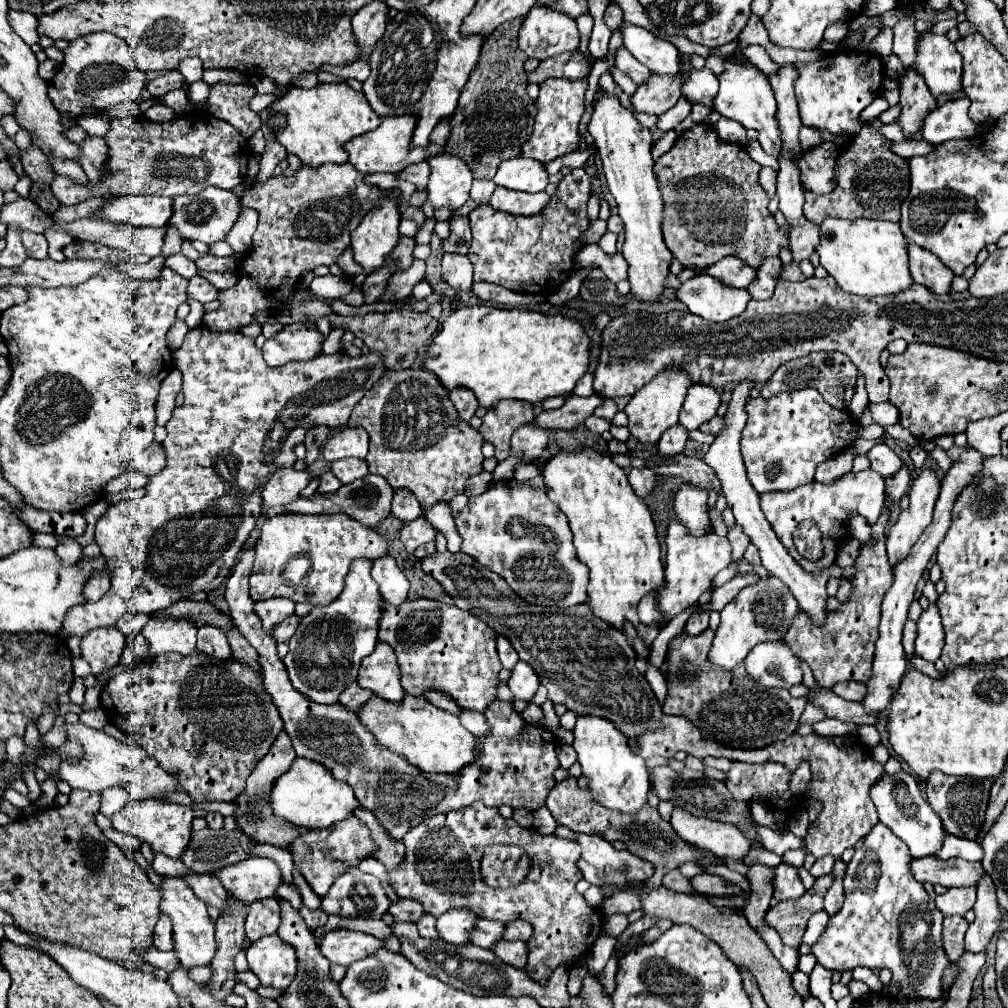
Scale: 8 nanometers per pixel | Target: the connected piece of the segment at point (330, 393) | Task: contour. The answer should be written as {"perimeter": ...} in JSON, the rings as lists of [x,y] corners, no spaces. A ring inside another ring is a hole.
{"perimeter":[[[204,324],[192,328],[186,338],[184,338],[184,344],[172,354],[174,358],[174,364],[176,368],[182,372],[182,390],[184,390],[184,404],[182,406],[176,406],[174,412],[172,412],[172,418],[168,420],[166,424],[166,440],[162,442],[164,446],[164,452],[166,452],[166,466],[164,470],[160,470],[160,474],[152,476],[146,484],[146,494],[140,498],[140,500],[120,500],[116,504],[112,504],[106,514],[98,520],[96,524],[96,544],[100,546],[100,552],[104,554],[104,558],[108,560],[108,570],[110,570],[110,590],[98,600],[98,602],[88,602],[88,604],[82,604],[82,606],[74,606],[64,624],[62,624],[62,630],[58,636],[84,636],[88,634],[92,628],[98,628],[98,626],[114,626],[118,618],[122,618],[124,614],[128,612],[142,612],[142,614],[154,614],[156,610],[162,610],[166,608],[168,604],[174,604],[178,602],[178,598],[188,598],[196,592],[212,592],[216,590],[226,578],[228,574],[232,572],[232,566],[236,564],[236,558],[238,558],[238,552],[242,550],[244,542],[248,540],[252,528],[256,526],[256,520],[260,518],[262,514],[262,502],[260,502],[260,486],[264,486],[264,482],[268,482],[268,478],[272,476],[272,470],[278,470],[278,468],[292,468],[294,462],[296,462],[296,454],[294,454],[294,446],[296,444],[302,444],[304,442],[304,434],[316,426],[316,424],[326,424],[330,428],[342,428],[348,418],[350,418],[350,412],[352,408],[360,402],[360,398],[366,394],[366,390],[370,390],[378,378],[386,372],[386,366],[384,366],[384,358],[380,358],[380,354],[360,354],[358,358],[354,356],[348,356],[344,352],[338,352],[338,354],[332,354],[332,356],[326,356],[326,354],[320,354],[316,356],[314,360],[308,360],[308,362],[290,362],[282,368],[270,368],[264,358],[262,358],[262,352],[256,348],[254,344],[254,338],[248,338],[244,336],[242,332],[236,332],[236,334],[216,334],[214,330],[208,330]]]}

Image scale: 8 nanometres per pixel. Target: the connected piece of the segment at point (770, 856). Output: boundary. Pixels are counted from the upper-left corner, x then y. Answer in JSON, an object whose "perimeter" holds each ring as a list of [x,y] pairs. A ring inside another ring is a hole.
{"perimeter":[[[758,848],[758,850],[750,850],[746,856],[744,856],[743,862],[746,865],[754,864],[754,860],[758,860],[758,862],[764,862],[764,864],[768,864],[768,866],[778,866],[780,862],[782,862],[782,858],[780,856],[776,856],[774,852],[770,852],[770,850],[762,850],[762,848]]]}

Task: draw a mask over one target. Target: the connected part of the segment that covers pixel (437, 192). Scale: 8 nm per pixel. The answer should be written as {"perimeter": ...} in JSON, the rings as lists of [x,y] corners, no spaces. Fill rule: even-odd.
{"perimeter":[[[438,154],[428,158],[430,164],[430,182],[428,182],[428,200],[434,208],[452,206],[462,208],[470,196],[472,186],[472,172],[462,158],[450,154]]]}

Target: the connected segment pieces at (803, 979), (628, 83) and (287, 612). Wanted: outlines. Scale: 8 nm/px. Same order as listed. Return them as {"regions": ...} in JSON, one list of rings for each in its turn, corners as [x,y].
{"regions":[[[[800,970],[794,972],[794,974],[792,974],[792,986],[794,986],[794,990],[796,990],[802,998],[808,998],[810,990],[808,990],[808,976],[806,976],[806,974],[802,974]]],[[[611,71],[611,76],[616,84],[625,92],[628,96],[635,93],[637,85],[622,71]]],[[[270,598],[254,604],[256,616],[262,620],[264,632],[272,634],[274,626],[278,626],[284,618],[294,614],[294,602],[288,598]]]]}

